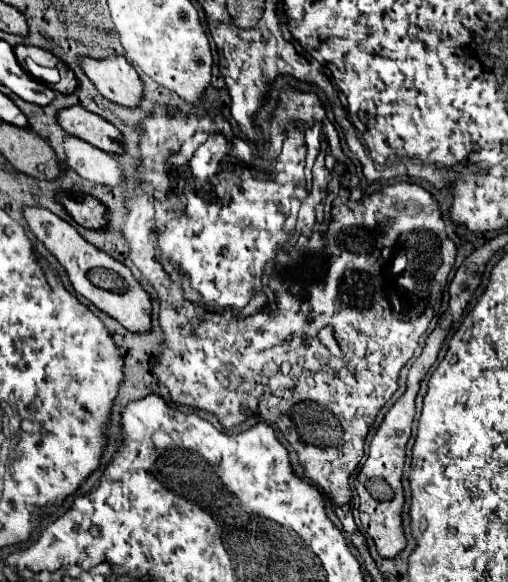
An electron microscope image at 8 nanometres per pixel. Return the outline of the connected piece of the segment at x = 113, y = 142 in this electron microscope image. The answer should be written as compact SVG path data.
M70 106L62 108L56 114L56 120L66 134L82 138L104 152L122 152L120 132L98 114L92 114L80 106Z

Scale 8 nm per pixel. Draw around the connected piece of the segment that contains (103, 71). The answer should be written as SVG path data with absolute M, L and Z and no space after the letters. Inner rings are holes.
M82 56L80 66L102 96L122 106L138 106L142 96L142 82L124 56Z

